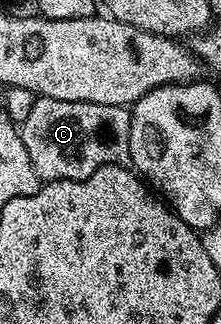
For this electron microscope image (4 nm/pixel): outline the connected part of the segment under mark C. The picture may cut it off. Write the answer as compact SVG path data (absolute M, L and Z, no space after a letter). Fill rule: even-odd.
M37 98L30 115L19 124L22 145L26 145L26 153L30 153L30 165L34 165L34 173L38 173L41 181L53 179L85 179L100 167L111 163L131 164L130 157L130 117L128 107L118 105L98 105L82 101L54 101Z

